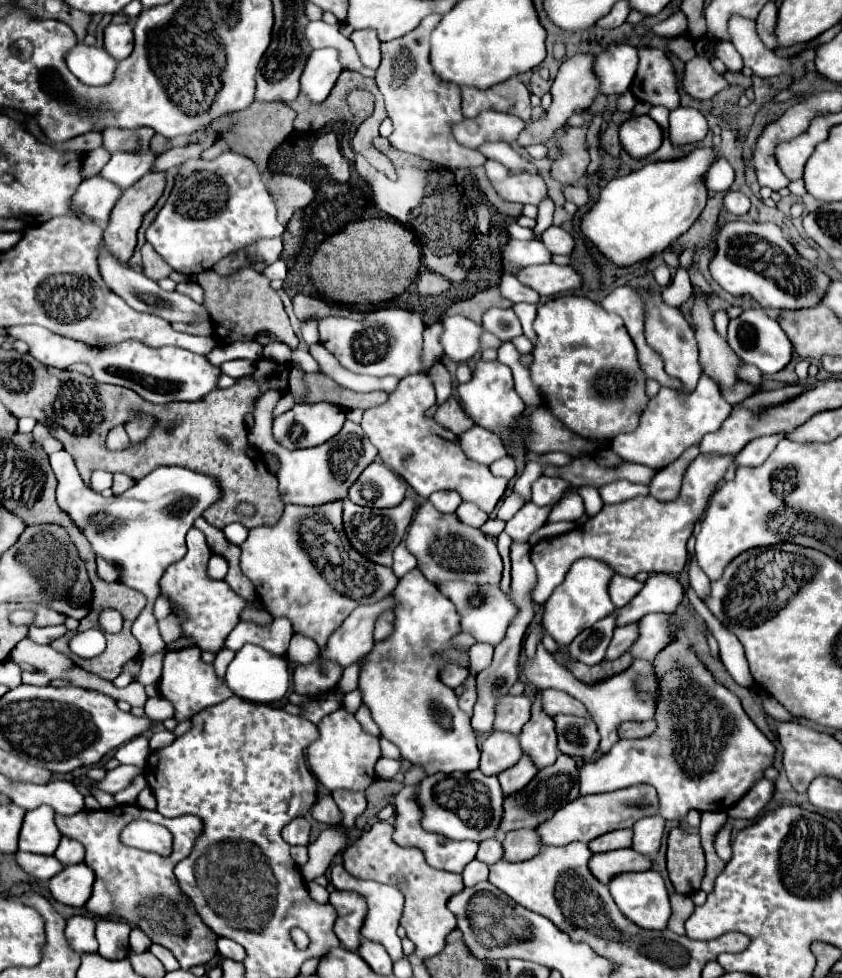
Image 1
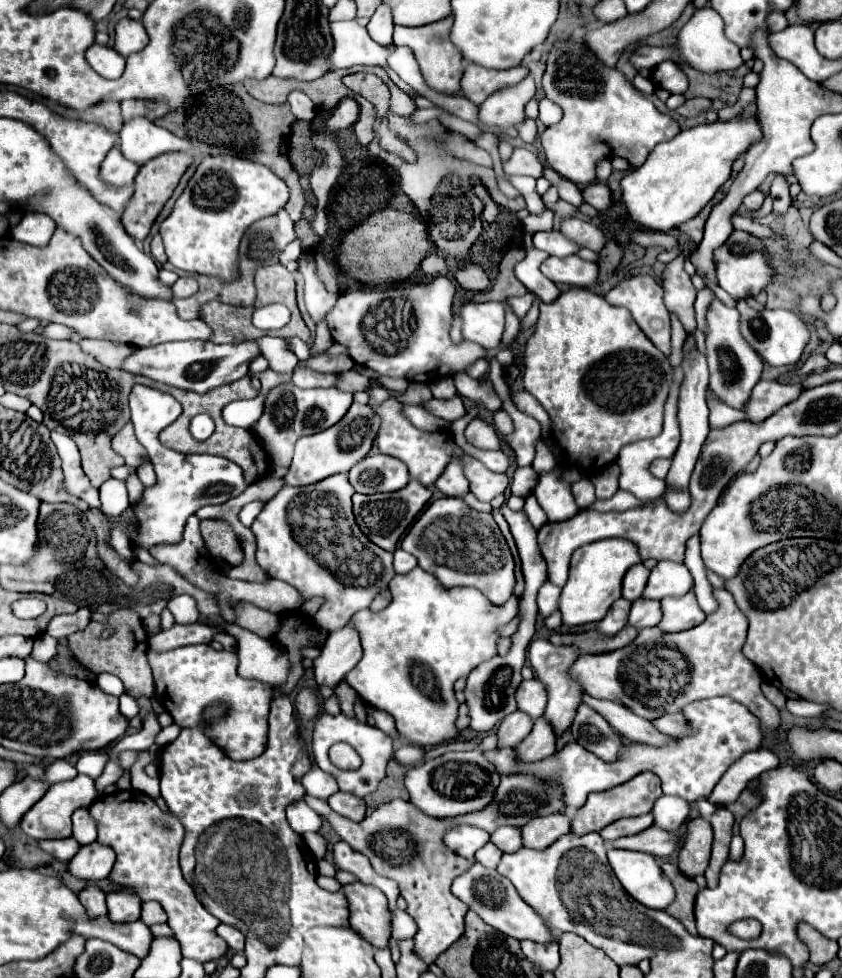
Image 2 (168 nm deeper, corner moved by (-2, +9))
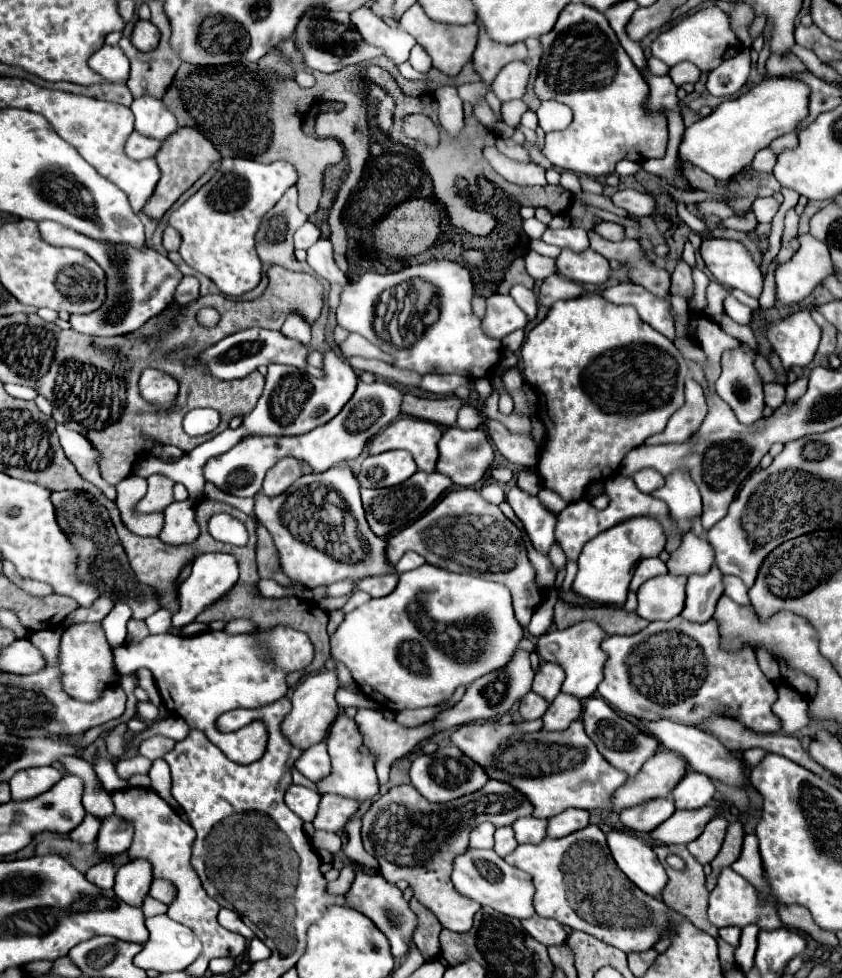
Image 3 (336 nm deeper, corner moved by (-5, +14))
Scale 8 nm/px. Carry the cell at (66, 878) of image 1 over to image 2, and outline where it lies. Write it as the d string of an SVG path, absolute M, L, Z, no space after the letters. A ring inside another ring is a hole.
M92 842L78 850L78 854L70 860L68 870L70 874L82 880L102 880L110 874L114 862L116 862L116 852L110 846Z

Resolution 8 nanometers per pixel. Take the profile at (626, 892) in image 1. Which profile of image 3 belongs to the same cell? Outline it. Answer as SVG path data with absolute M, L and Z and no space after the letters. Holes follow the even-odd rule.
M611 831L607 835L607 843L619 869L641 891L651 897L659 897L663 893L669 879L655 851L647 843L625 831Z

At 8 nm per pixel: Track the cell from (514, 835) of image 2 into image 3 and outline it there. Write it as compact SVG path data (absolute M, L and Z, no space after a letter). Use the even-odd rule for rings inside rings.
M521 817L511 825L517 843L539 843L545 839L545 819Z

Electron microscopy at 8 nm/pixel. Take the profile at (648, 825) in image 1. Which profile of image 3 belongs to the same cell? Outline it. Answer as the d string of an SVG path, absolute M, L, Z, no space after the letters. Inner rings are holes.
M689 771L671 791L671 797L675 809L699 809L713 799L713 793L715 787L709 777L705 777L703 773Z

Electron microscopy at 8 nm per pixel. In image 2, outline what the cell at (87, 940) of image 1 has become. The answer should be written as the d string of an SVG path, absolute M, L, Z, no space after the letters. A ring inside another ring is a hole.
M86 886L80 894L80 902L86 906L88 916L102 916L106 914L106 900L104 900L104 892L98 886Z

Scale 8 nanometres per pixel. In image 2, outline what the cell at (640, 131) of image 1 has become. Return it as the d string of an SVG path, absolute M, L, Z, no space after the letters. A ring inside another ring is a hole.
M582 26L574 30L572 36L556 40L542 76L544 96L564 112L562 122L540 134L546 164L574 184L594 182L596 164L604 158L626 158L638 168L646 162L656 144L668 142L680 132L680 124L658 112L656 106L640 94L622 72L608 68L596 58L596 54L582 42L586 32L588 30Z

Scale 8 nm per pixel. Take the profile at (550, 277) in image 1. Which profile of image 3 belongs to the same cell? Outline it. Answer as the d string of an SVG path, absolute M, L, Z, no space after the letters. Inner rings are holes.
M563 249L555 259L557 273L577 281L577 283L591 283L601 285L609 277L609 263L603 255L595 253L593 249L585 249L581 253L573 253L571 249Z

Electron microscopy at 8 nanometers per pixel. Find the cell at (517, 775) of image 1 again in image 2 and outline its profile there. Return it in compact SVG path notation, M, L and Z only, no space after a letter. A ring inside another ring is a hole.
M538 718L534 722L532 732L516 746L518 754L528 762L538 762L556 750L556 732L554 726L546 718Z

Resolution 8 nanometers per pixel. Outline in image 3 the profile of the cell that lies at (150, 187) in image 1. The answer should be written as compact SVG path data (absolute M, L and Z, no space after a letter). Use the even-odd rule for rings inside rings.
M183 127L183 129L175 131L171 137L167 137L163 141L161 149L155 155L155 161L157 161L157 165L161 169L161 179L157 183L157 189L153 191L149 201L145 203L143 213L147 217L159 221L165 215L165 211L179 199L179 195L183 191L187 191L209 169L209 165L215 159L219 159L219 153L215 151L215 147L199 131L195 131L191 127Z

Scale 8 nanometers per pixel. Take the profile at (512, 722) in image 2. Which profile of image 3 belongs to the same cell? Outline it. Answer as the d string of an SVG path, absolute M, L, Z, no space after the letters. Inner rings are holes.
M527 693L521 703L519 703L519 715L523 721L533 721L543 717L543 713L547 711L547 703L543 697L539 697L537 693Z

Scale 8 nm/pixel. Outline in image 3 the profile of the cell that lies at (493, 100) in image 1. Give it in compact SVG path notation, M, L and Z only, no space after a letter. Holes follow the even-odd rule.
M483 31L479 33L479 43L473 53L473 67L485 85L491 85L497 73L511 61L529 61L525 43L499 45L487 39Z

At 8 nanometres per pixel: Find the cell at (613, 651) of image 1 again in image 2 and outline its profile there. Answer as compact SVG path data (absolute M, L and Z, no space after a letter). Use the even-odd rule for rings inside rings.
M638 598L632 602L632 610L630 610L630 618L628 624L642 630L646 626L656 626L662 620L662 608L658 600L646 600L646 598Z

